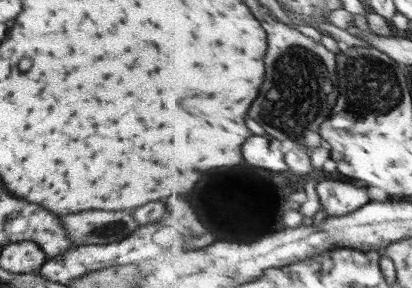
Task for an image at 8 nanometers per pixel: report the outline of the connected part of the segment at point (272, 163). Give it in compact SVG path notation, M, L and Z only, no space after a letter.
M252 136L242 146L242 152L250 166L266 168L266 170L274 170L274 172L290 172L282 151L281 140Z

